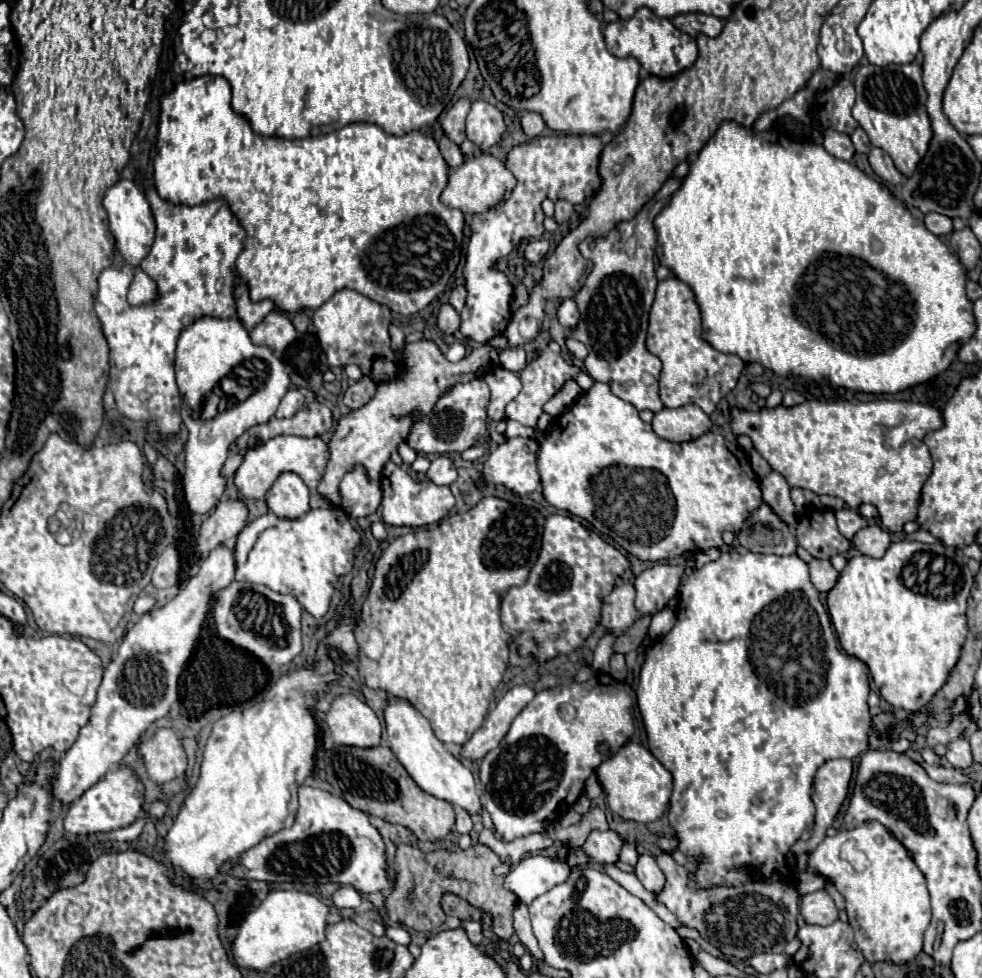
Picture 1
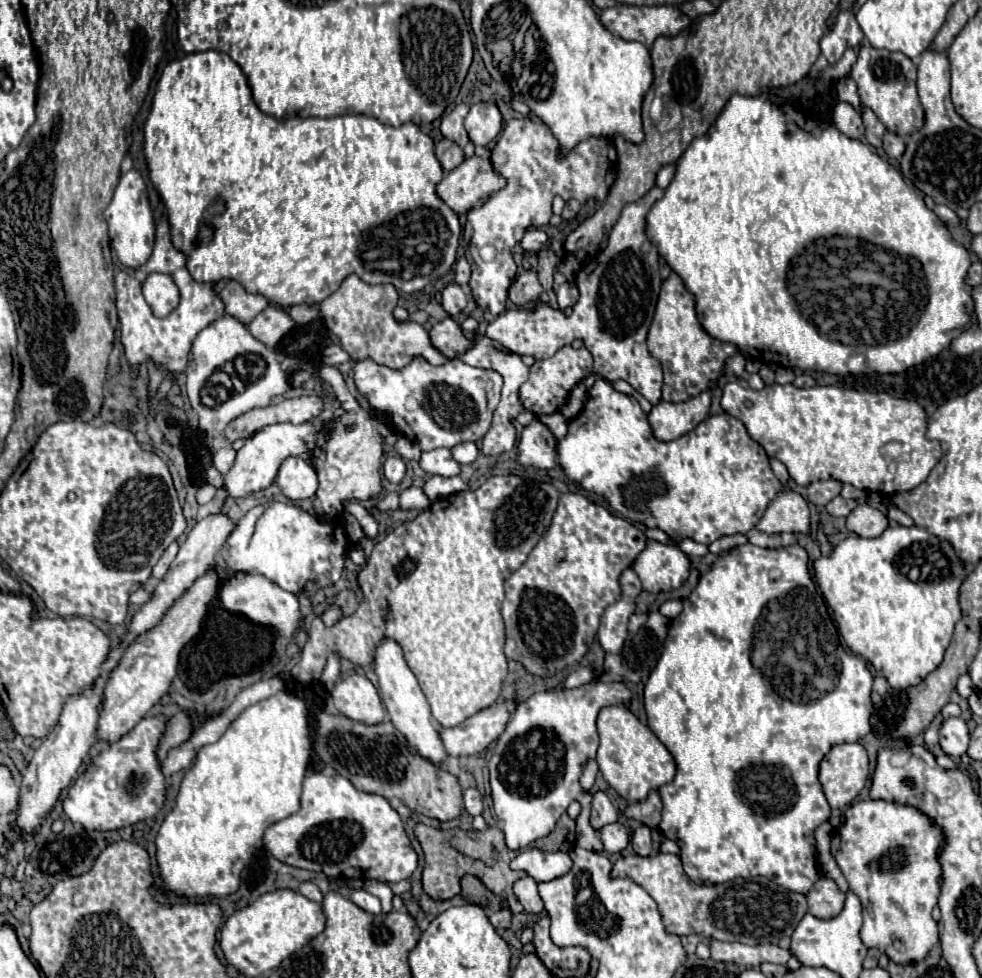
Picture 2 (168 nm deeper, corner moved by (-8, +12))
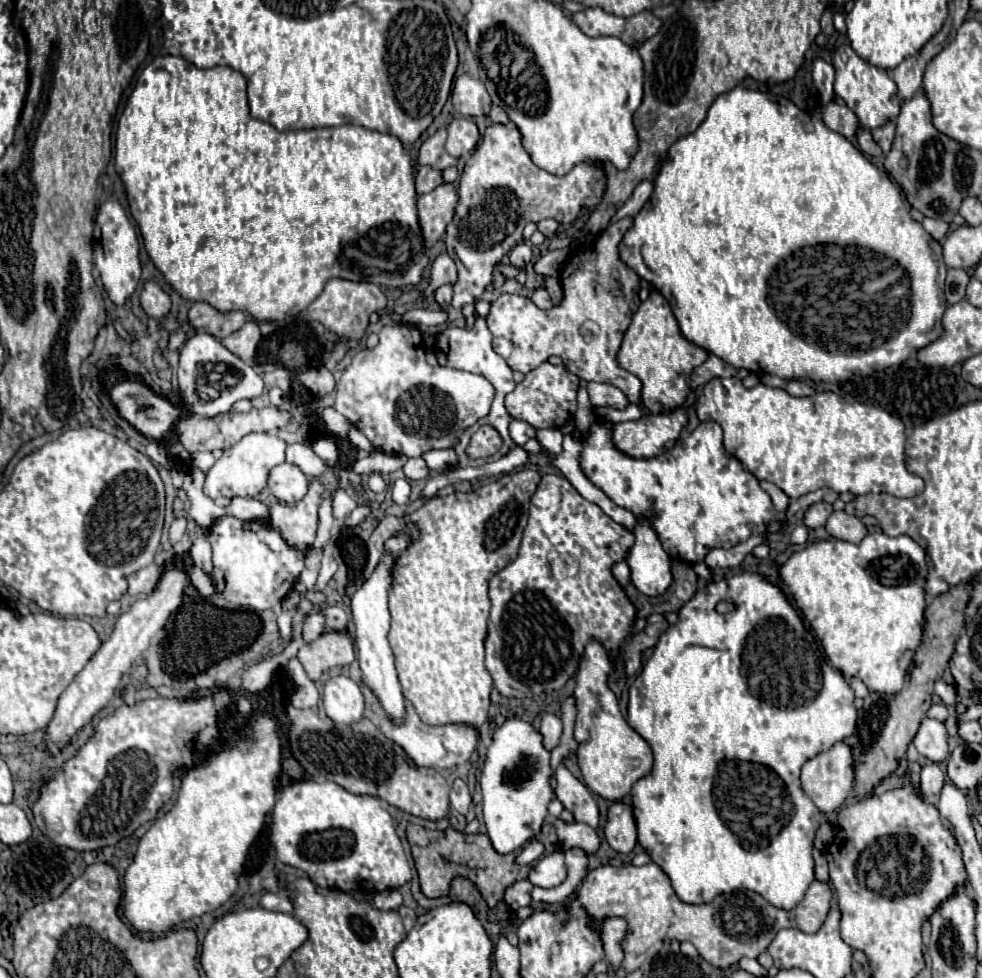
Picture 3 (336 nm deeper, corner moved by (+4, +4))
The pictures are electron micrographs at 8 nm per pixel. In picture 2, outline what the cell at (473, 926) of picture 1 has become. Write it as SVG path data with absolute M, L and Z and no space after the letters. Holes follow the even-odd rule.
M498 910L498 912L494 912L494 914L490 916L490 922L492 922L492 926L494 926L498 932L506 930L506 928L510 926L510 920L512 920L512 912L510 912L510 910Z

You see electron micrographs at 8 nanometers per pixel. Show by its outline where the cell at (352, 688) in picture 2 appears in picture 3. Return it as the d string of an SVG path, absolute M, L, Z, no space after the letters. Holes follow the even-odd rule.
M344 674L334 676L324 684L322 702L326 714L338 724L358 722L364 712L364 696L360 686Z

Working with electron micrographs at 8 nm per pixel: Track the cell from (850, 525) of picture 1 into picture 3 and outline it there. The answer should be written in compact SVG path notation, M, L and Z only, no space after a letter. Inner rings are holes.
M816 502L816 506L810 506L804 514L804 524L808 528L820 528L826 524L828 516L832 514L832 504L828 502Z

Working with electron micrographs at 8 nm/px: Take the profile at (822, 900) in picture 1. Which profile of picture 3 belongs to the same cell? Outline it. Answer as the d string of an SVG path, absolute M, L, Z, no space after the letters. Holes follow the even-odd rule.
M814 880L806 892L806 898L794 910L798 928L806 934L814 934L816 930L820 930L830 910L830 900L832 900L830 886L826 882Z

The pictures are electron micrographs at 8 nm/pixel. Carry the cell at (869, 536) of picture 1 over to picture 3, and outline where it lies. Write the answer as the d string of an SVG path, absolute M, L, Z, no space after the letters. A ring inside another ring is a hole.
M834 512L828 522L826 522L826 532L838 540L846 540L846 542L852 542L852 544L858 544L868 532L866 532L866 526L856 518L856 516L850 516L846 512Z

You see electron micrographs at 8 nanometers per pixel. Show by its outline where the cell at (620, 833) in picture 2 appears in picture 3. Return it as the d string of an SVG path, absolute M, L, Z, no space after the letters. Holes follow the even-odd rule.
M556 818L552 824L556 828L558 840L560 840L564 850L568 850L568 848L582 848L588 854L594 854L598 850L600 838L598 838L596 830L590 828L588 824L582 824L582 822L564 822L560 818Z

